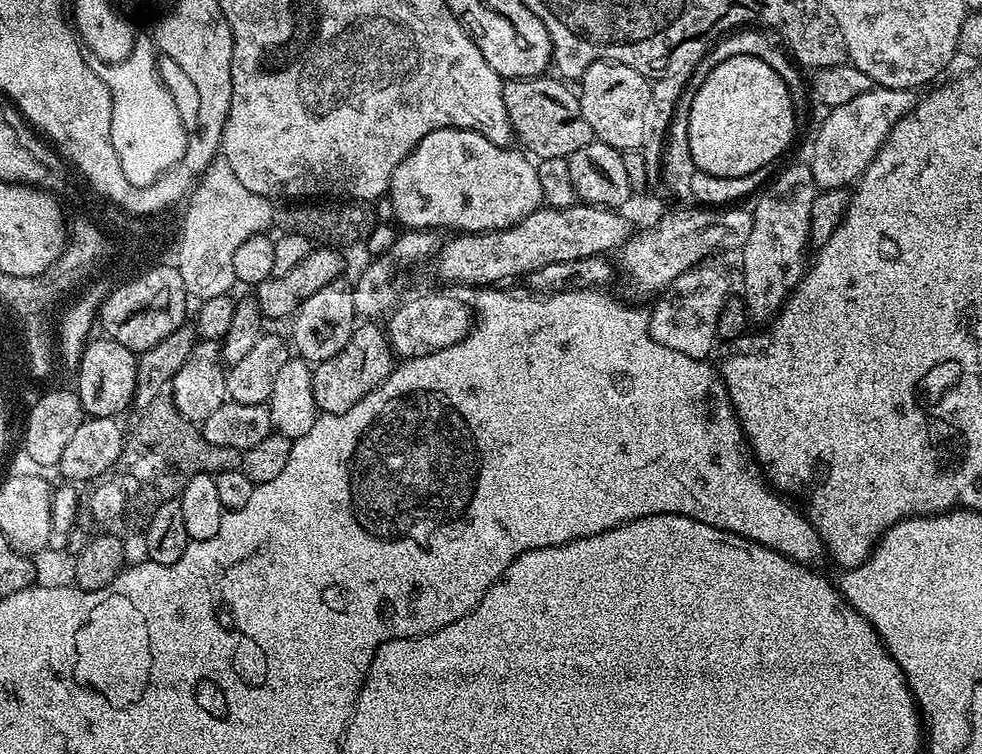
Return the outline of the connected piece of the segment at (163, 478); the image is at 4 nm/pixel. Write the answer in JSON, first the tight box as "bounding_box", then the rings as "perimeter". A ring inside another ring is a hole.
{"bounding_box":[120,394,240,504],"perimeter":[[[157,394],[151,397],[139,415],[132,432],[130,428],[125,439],[126,454],[121,454],[120,457],[124,460],[122,466],[126,466],[126,462],[136,462],[132,460],[132,456],[144,456],[144,500],[156,500],[159,504],[175,500],[195,475],[215,474],[240,463],[239,451],[208,442],[197,425],[182,418],[171,395]],[[152,468],[154,472],[148,472]]]}

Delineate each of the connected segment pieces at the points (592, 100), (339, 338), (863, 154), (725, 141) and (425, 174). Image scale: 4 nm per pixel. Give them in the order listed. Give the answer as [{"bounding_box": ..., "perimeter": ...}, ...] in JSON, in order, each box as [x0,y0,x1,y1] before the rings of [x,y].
[{"bounding_box":[578,60,652,150],"perimeter":[[[596,60],[588,65],[578,81],[578,95],[582,106],[582,118],[590,122],[595,139],[621,150],[639,149],[644,144],[644,132],[636,119],[645,114],[652,102],[652,86],[649,77],[638,74],[625,64],[613,64],[610,60]]]},{"bounding_box":[291,279,358,366],"perimeter":[[[339,279],[330,286],[322,286],[318,294],[313,294],[311,298],[306,298],[306,302],[299,304],[291,317],[291,347],[295,355],[299,359],[307,360],[309,365],[315,366],[326,362],[326,358],[334,358],[334,354],[338,354],[338,350],[342,350],[342,346],[350,342],[352,333],[358,327],[358,319],[356,320],[358,300],[353,289],[348,289],[344,283],[343,279]]]},{"bounding_box":[806,86,913,190],"perimeter":[[[874,86],[866,90],[866,94],[858,94],[858,98],[850,98],[850,102],[830,108],[826,120],[818,124],[816,137],[808,148],[806,163],[812,175],[811,183],[820,190],[844,190],[847,184],[848,187],[855,185],[884,145],[892,127],[909,112],[913,103],[911,91]]]},{"bounding_box":[689,56,796,178],"perimeter":[[[752,56],[726,59],[690,96],[689,152],[693,165],[711,176],[738,178],[759,173],[788,148],[796,132],[793,93],[766,62]]]},{"bounding_box":[387,128,545,234],"perimeter":[[[439,128],[422,142],[418,142],[398,162],[388,183],[387,199],[392,199],[392,212],[405,229],[439,230],[456,228],[460,234],[502,232],[522,222],[531,212],[545,203],[542,185],[536,173],[536,164],[523,151],[515,147],[495,145],[490,138],[472,129]]]}]

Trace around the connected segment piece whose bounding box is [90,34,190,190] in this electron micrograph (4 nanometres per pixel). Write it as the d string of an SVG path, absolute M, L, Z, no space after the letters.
M142 34L135 37L132 54L124 61L90 60L112 95L110 138L114 154L118 154L120 172L131 185L145 190L151 189L156 179L182 158L190 133L179 117L179 108L170 90L160 77L157 63L158 52L153 41Z

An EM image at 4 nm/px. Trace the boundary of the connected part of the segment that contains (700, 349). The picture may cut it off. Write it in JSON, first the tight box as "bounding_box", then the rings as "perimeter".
{"bounding_box":[648,262,728,360],"perimeter":[[[705,262],[699,268],[687,273],[686,280],[689,280],[689,284],[685,292],[673,291],[671,294],[661,295],[657,299],[661,300],[650,308],[648,329],[652,339],[657,340],[662,346],[670,346],[670,350],[678,350],[678,354],[686,354],[690,358],[703,360],[711,357],[712,347],[718,344],[716,335],[718,314],[725,301],[723,295],[719,296],[716,293],[715,284],[724,288],[728,280],[724,276],[716,280],[716,268],[712,262]]]}

